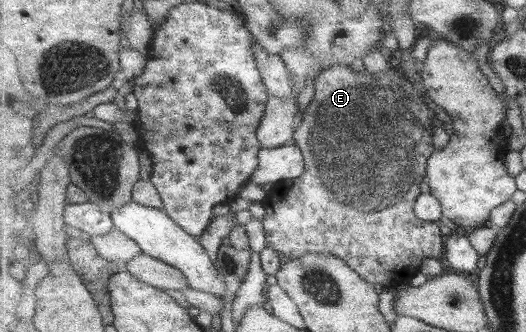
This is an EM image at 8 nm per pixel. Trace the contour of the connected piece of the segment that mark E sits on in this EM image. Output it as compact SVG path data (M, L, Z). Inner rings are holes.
M397 57L394 60L394 62L389 66L388 70L385 70L382 74L371 74L367 68L365 68L362 72L355 72L353 68L350 68L349 66L346 66L346 64L335 64L334 66L327 67L324 72L321 74L318 74L318 77L315 81L315 88L316 93L314 96L314 99L310 102L309 106L303 110L301 122L299 126L297 127L297 130L294 135L294 142L293 144L296 145L301 151L303 151L303 157L305 157L305 173L303 173L303 176L301 178L297 178L293 182L293 188L289 188L288 190L279 190L277 194L279 194L279 200L275 198L275 200L269 200L269 206L267 206L267 212L265 215L265 220L263 220L265 224L265 228L263 231L266 233L266 239L267 239L267 246L281 252L281 254L284 254L286 256L289 256L291 260L297 258L297 257L303 257L303 255L307 255L307 253L321 253L321 255L325 254L333 254L345 261L347 261L347 265L349 265L355 272L359 273L361 275L361 278L365 279L365 281L373 284L380 284L382 288L396 288L399 286L399 284L403 283L409 283L412 278L419 273L419 266L423 264L423 261L427 258L435 258L440 259L441 256L443 256L443 252L446 252L446 237L443 235L443 232L441 232L441 228L439 228L440 223L439 222L424 222L423 220L420 220L418 216L415 213L414 207L416 206L416 202L418 200L418 196L421 194L421 182L423 182L423 178L426 176L426 169L428 166L428 160L431 158L431 156L435 153L436 147L434 146L433 141L433 128L436 128L433 126L433 118L435 118L435 112L425 104L425 96L422 96L420 94L419 88L417 88L417 85L413 84L409 78L403 74L401 68L399 68L399 64L396 63Z

